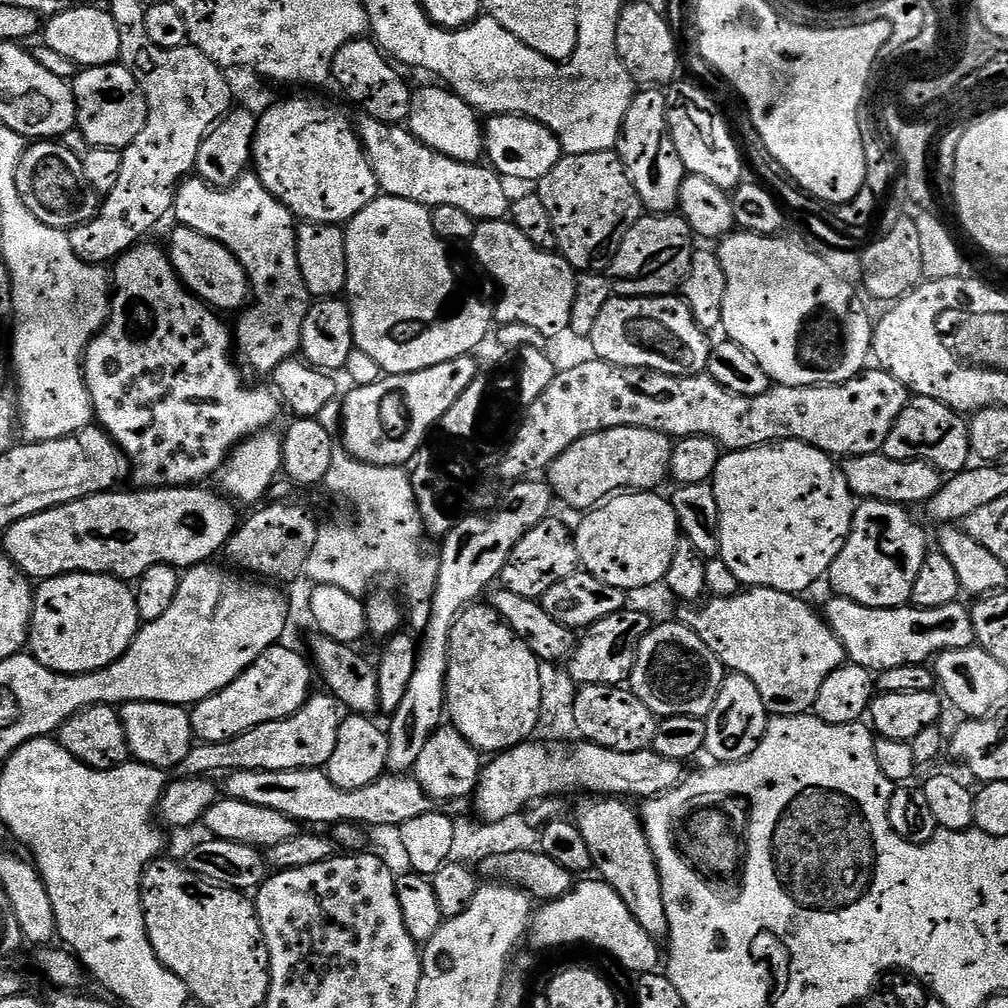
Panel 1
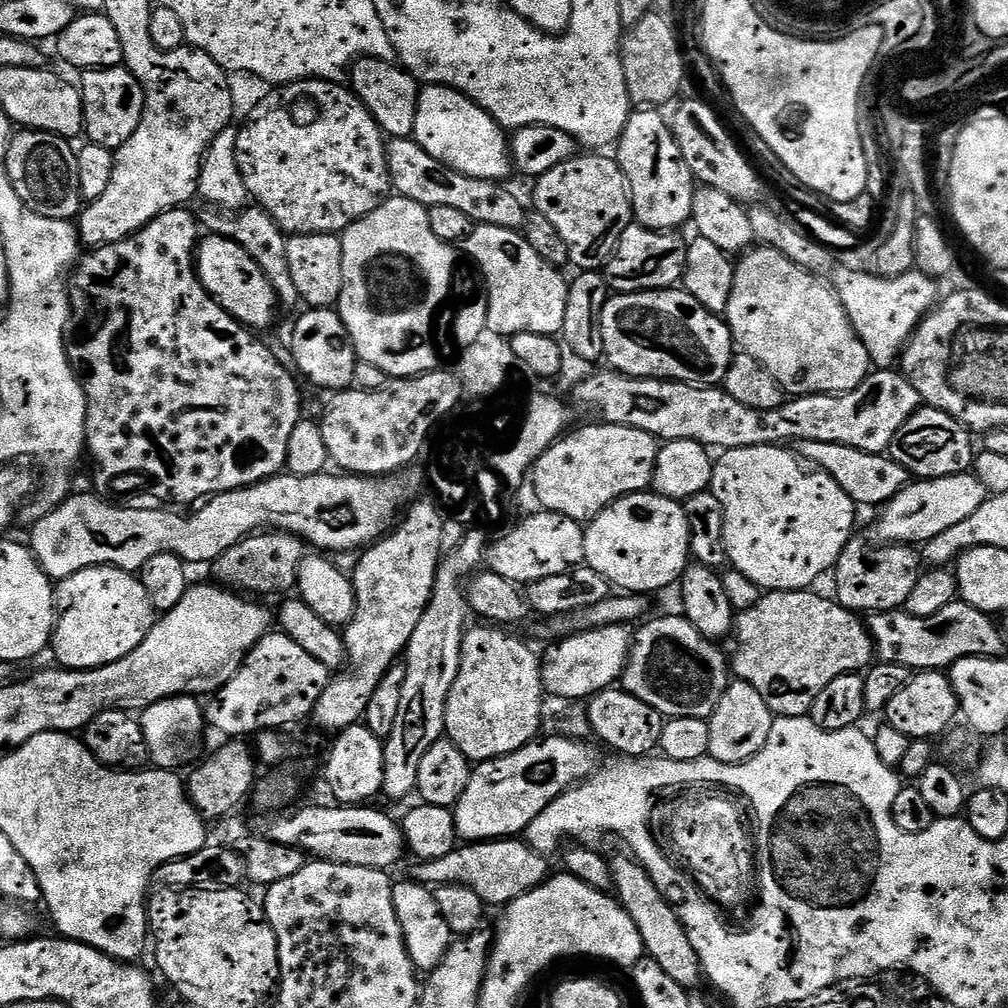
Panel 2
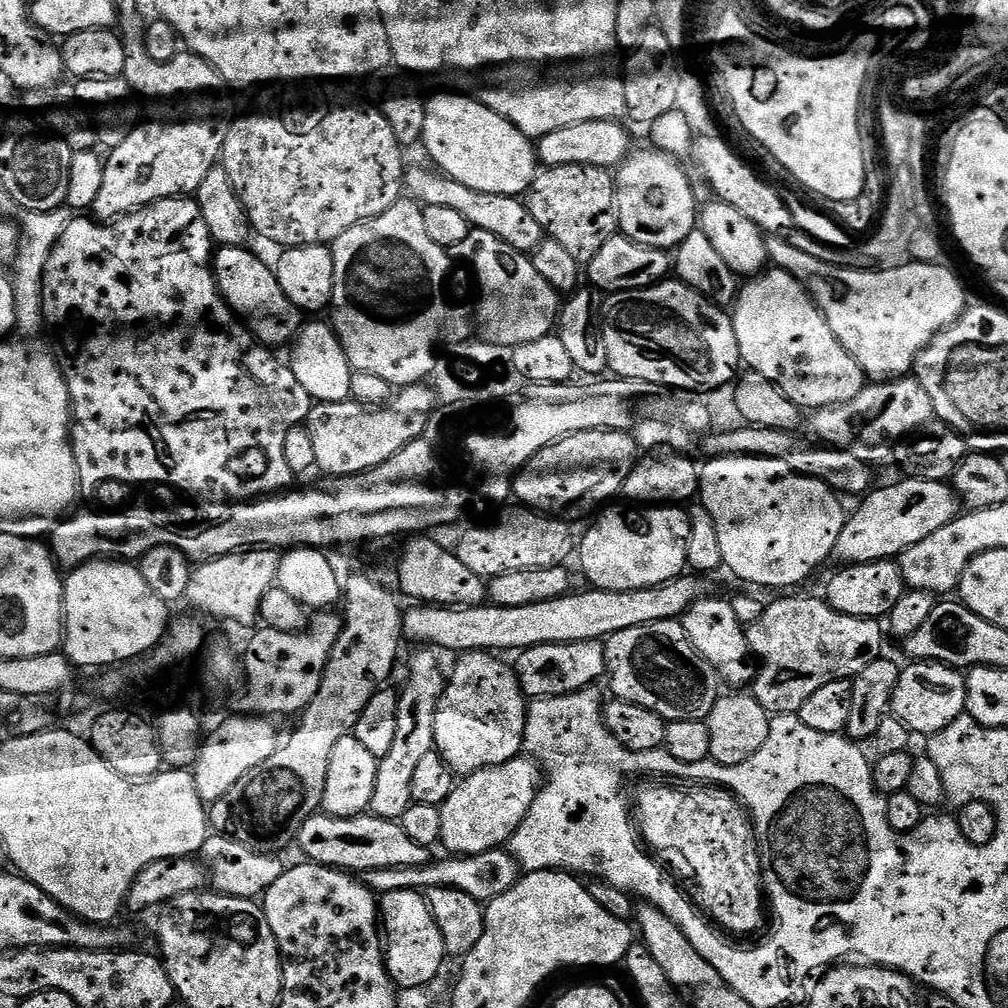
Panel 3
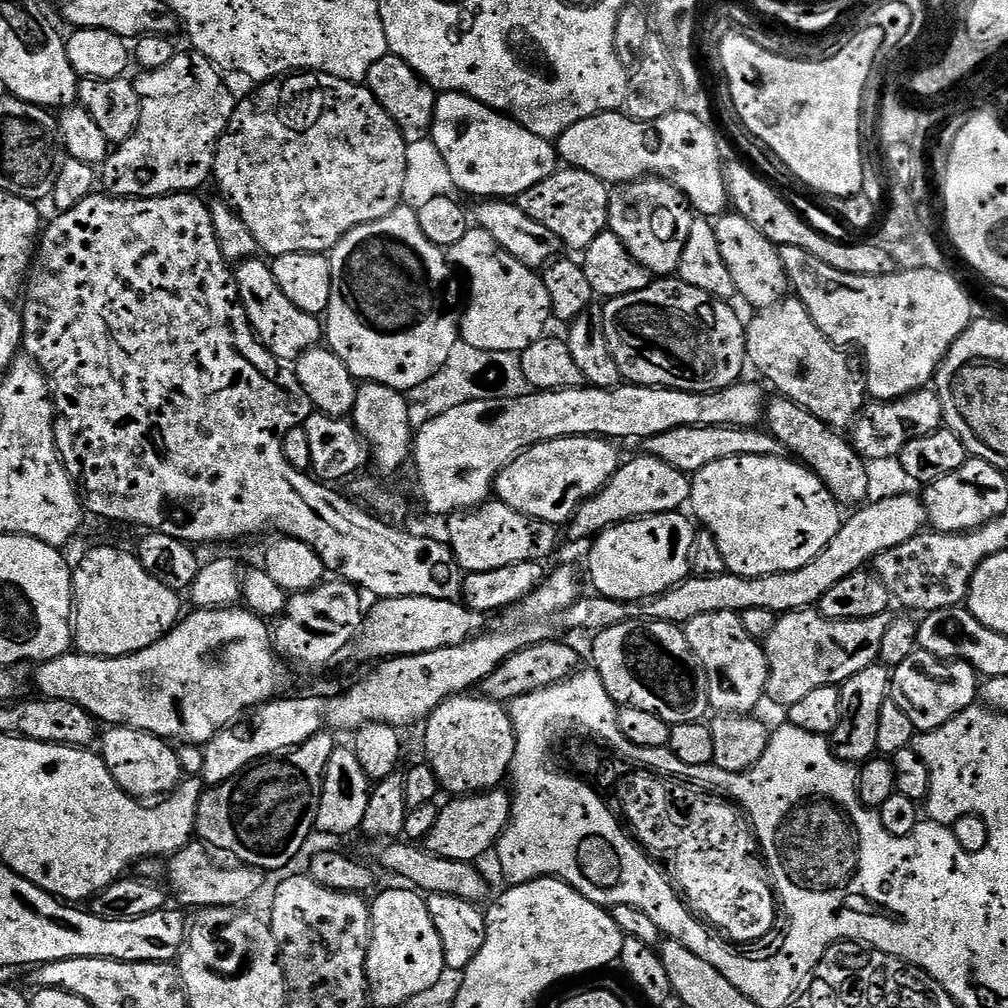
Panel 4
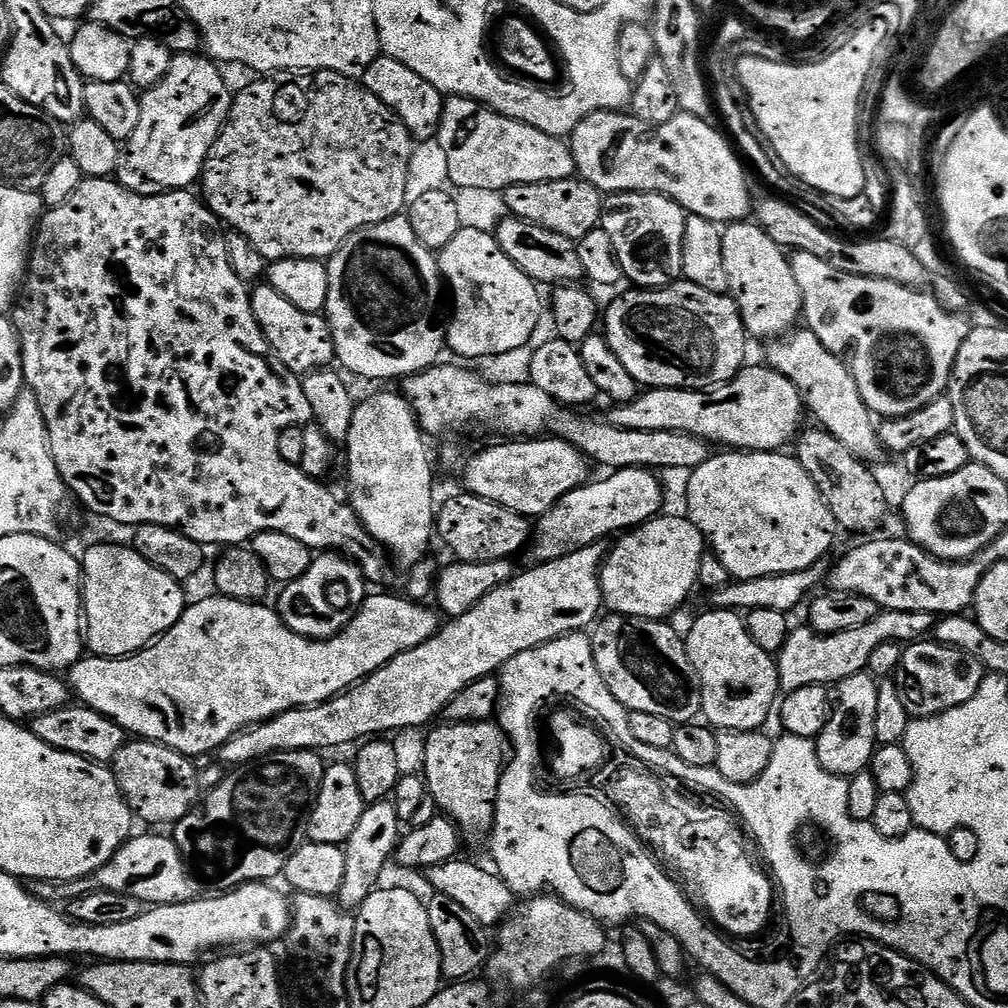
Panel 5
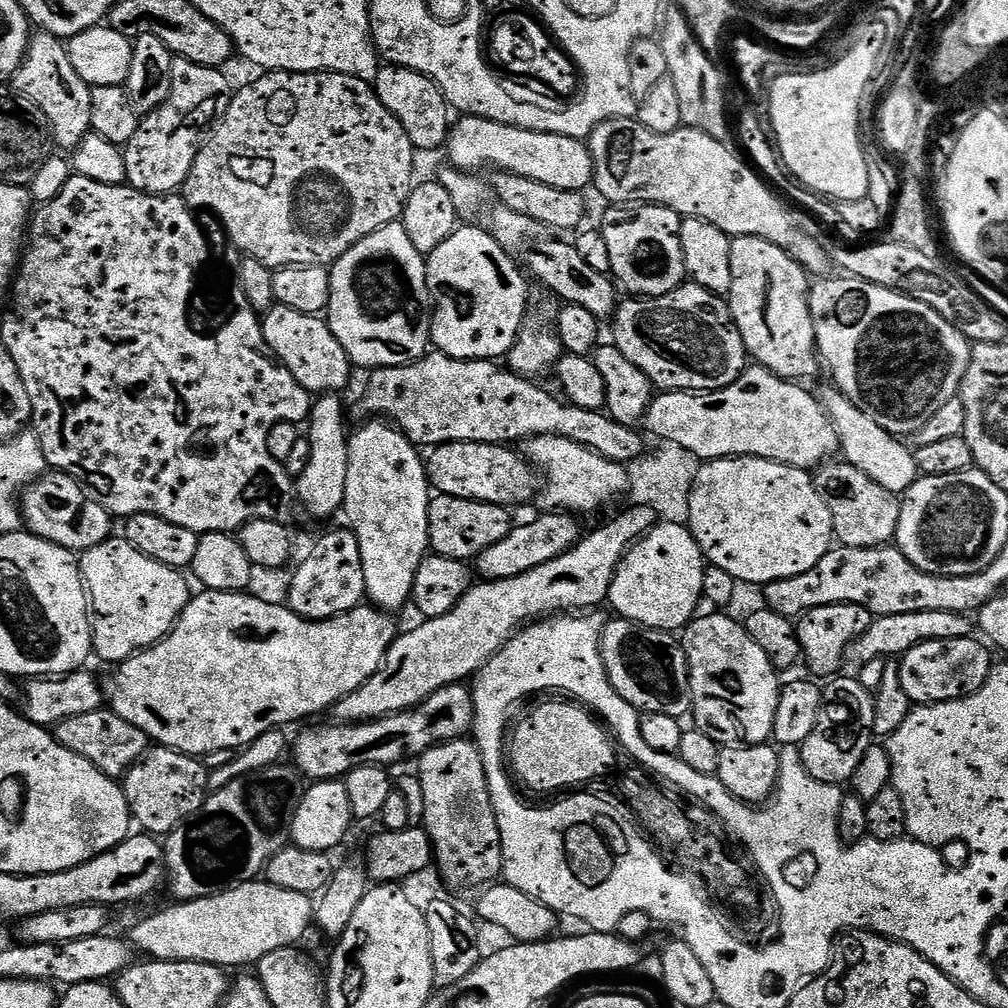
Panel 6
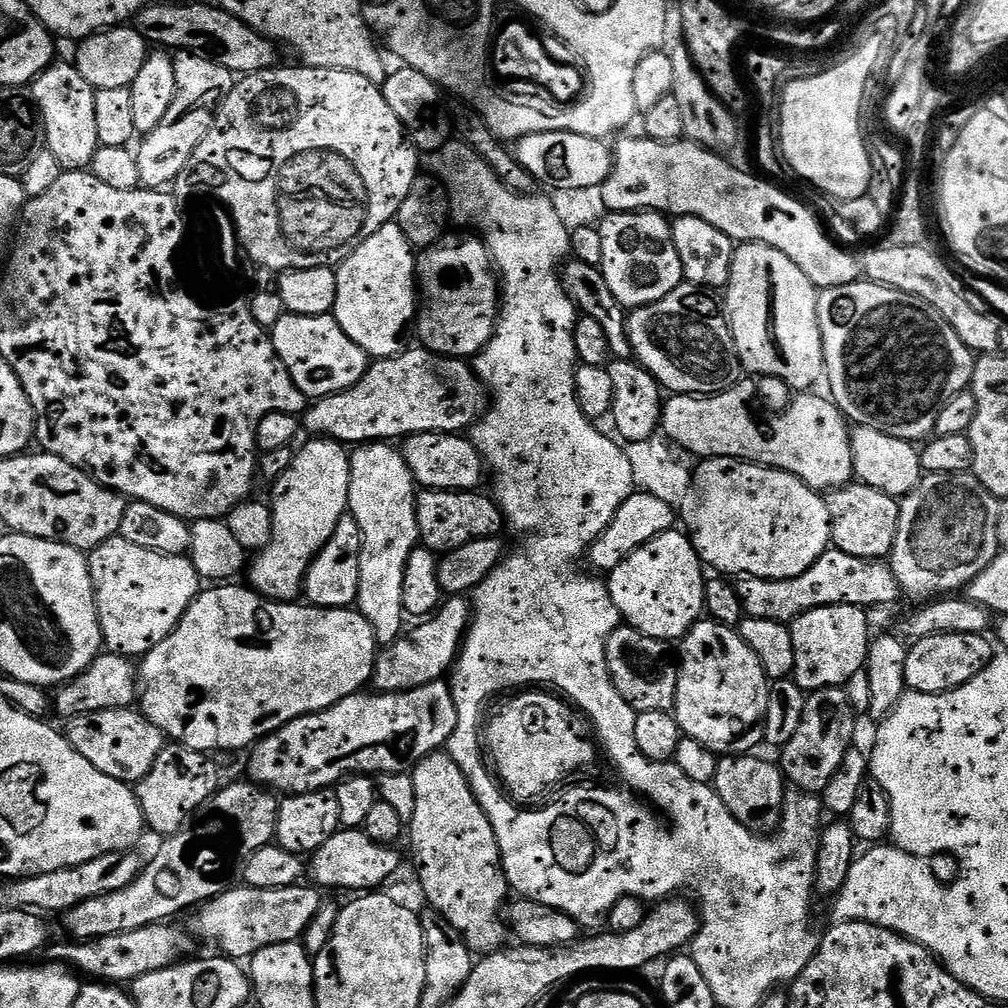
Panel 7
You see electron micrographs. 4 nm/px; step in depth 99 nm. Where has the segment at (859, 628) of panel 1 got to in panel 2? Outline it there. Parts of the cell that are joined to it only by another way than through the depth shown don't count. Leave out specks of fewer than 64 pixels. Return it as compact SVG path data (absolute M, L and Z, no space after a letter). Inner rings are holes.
M957 598L942 606L930 618L918 618L910 613L878 612L871 617L870 633L874 656L879 663L906 666L910 670L948 670L954 662L971 656L1003 657L1004 636L996 629L991 615Z

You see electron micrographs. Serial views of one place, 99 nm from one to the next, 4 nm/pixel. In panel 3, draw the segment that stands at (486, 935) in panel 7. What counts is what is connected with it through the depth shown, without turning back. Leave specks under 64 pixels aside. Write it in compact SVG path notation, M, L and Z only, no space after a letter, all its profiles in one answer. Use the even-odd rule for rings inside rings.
M466 652L457 660L460 661L457 662L456 669L454 669L453 672L450 672L450 675L447 677L444 685L444 693L438 702L438 710L436 711L436 717L434 718L434 748L435 751L439 752L440 757L442 757L452 768L453 773L465 777L469 776L471 772L477 772L483 768L505 764L521 755L524 747L524 735L526 734L526 718L528 717L529 701L526 699L524 691L520 689L520 677L516 675L515 667L508 665L507 668L507 666L500 661L503 659L501 659L499 655L491 652Z

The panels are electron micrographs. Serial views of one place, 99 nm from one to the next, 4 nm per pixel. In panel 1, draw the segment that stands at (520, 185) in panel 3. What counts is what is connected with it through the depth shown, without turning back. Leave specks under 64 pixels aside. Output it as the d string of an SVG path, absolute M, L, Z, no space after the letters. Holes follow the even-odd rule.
M436 86L440 88L416 88L412 93L412 109L408 115L406 124L412 133L415 134L417 140L421 140L426 146L430 146L434 150L438 150L438 154L446 154L450 158L454 158L458 162L466 162L467 164L475 164L485 155L485 140L484 140L484 129L485 125L482 123L481 117L478 115L475 108L470 107L457 92L453 92L444 86Z

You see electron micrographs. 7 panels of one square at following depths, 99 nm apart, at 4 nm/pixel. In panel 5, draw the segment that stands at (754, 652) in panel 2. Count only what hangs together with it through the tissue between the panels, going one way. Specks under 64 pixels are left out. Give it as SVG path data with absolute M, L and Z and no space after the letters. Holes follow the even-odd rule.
M906 610L881 611L866 626L858 626L854 630L846 630L838 634L821 636L811 626L793 627L786 638L786 646L775 657L780 692L787 694L794 690L802 690L802 686L822 684L835 686L841 680L865 671L870 662L870 654L883 644L899 644L907 646L917 643L921 638L933 631L937 617L925 612L907 612Z

